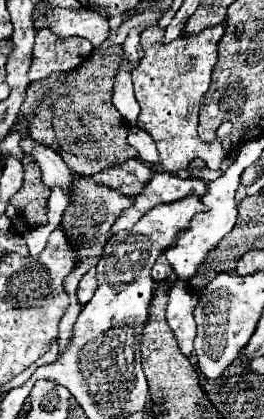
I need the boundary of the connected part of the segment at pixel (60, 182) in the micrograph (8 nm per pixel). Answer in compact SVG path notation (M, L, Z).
M30 137L20 141L22 151L26 157L32 159L34 165L40 167L42 173L42 183L46 189L54 189L60 187L68 197L72 193L72 185L74 185L74 177L70 173L70 169L66 167L66 163L62 161L62 157L58 153L54 153L50 147L46 147L40 141L34 141Z

